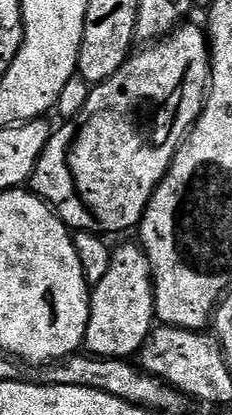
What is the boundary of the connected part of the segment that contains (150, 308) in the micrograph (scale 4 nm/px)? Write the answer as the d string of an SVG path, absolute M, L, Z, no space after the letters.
M127 242L124 246L119 247L116 245L112 249L109 272L105 272L105 277L91 290L91 311L89 312L87 331L83 337L83 346L86 353L93 354L97 358L134 359L147 342L157 322L155 279L151 276L151 265L147 259L147 251L143 249L142 245L132 242Z

